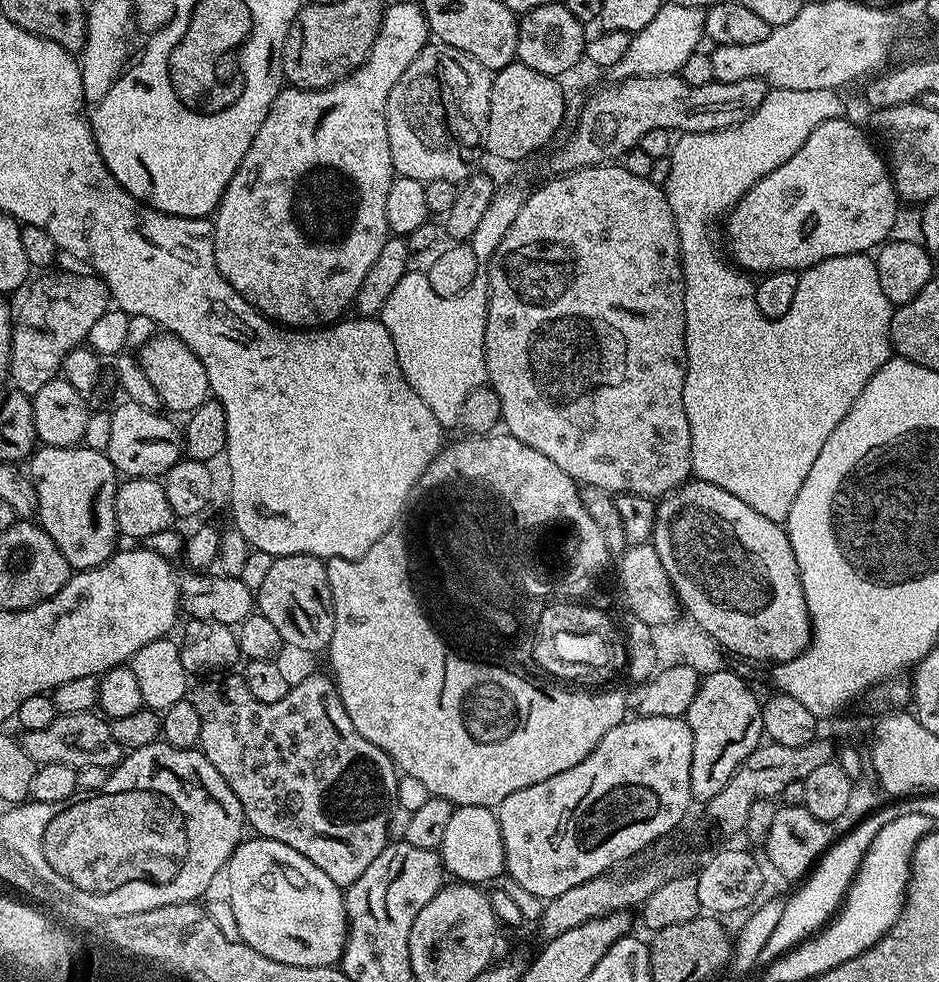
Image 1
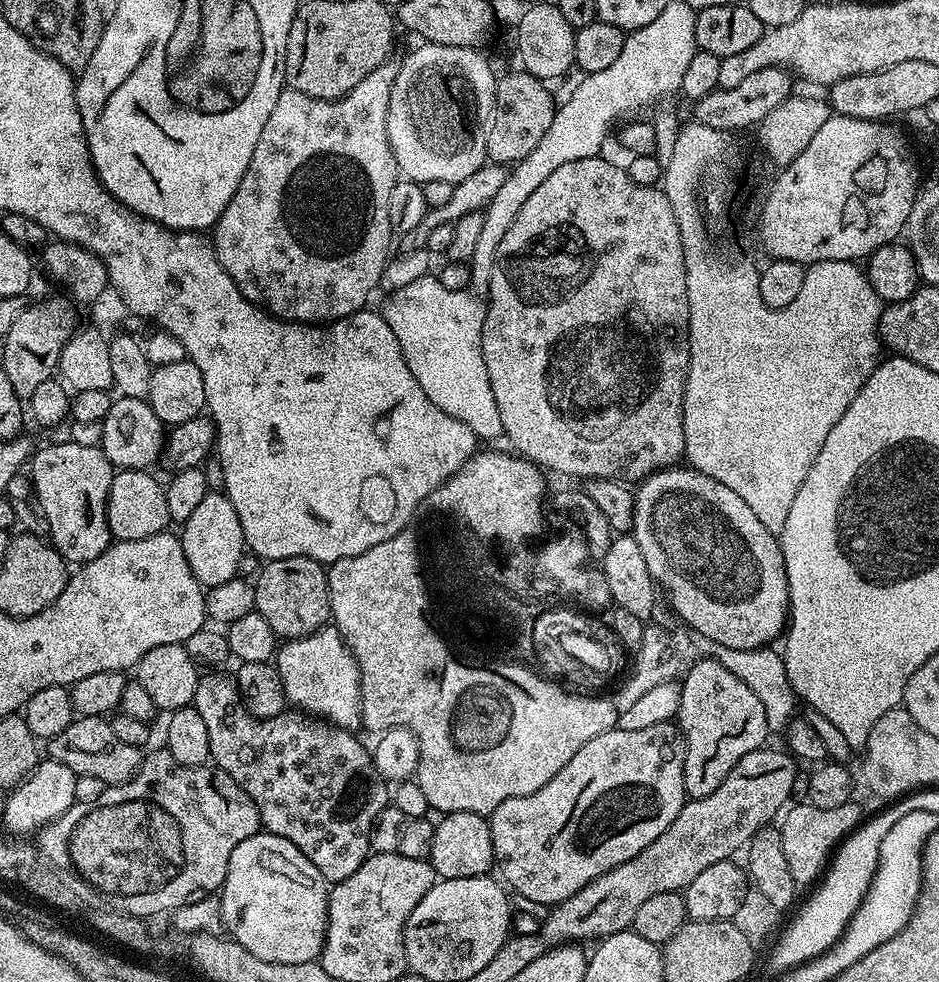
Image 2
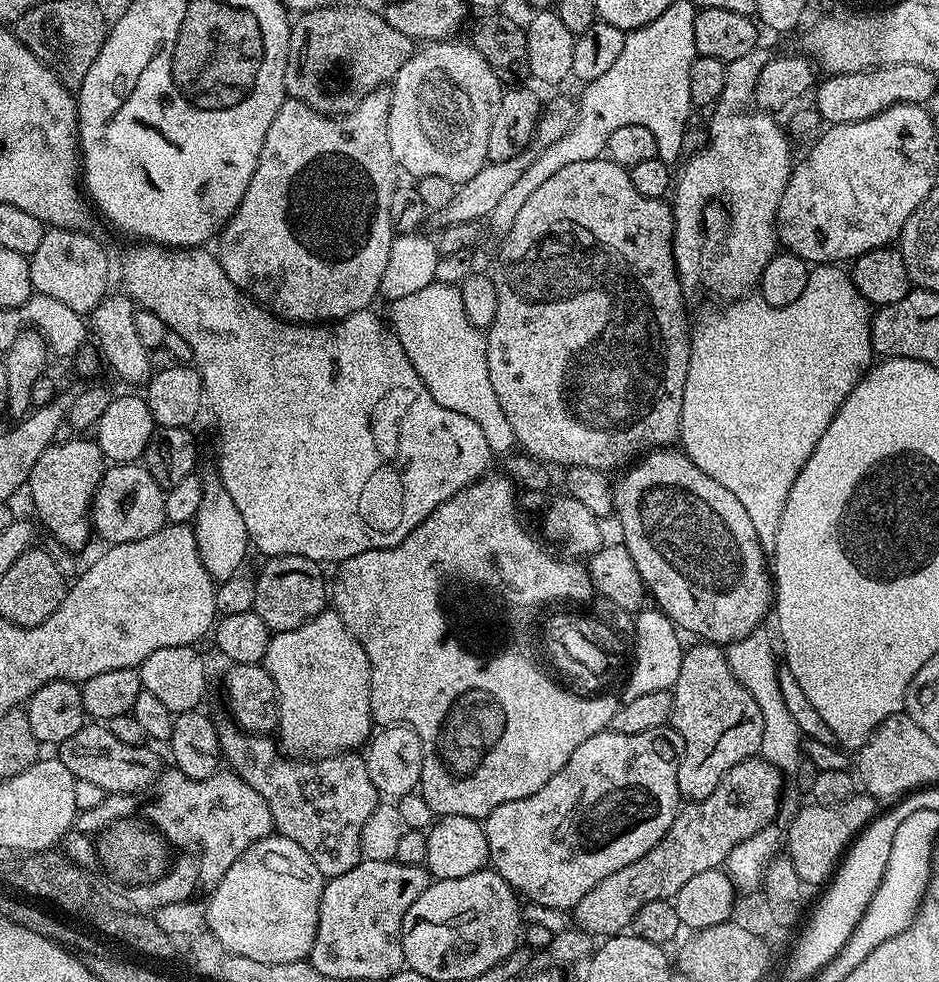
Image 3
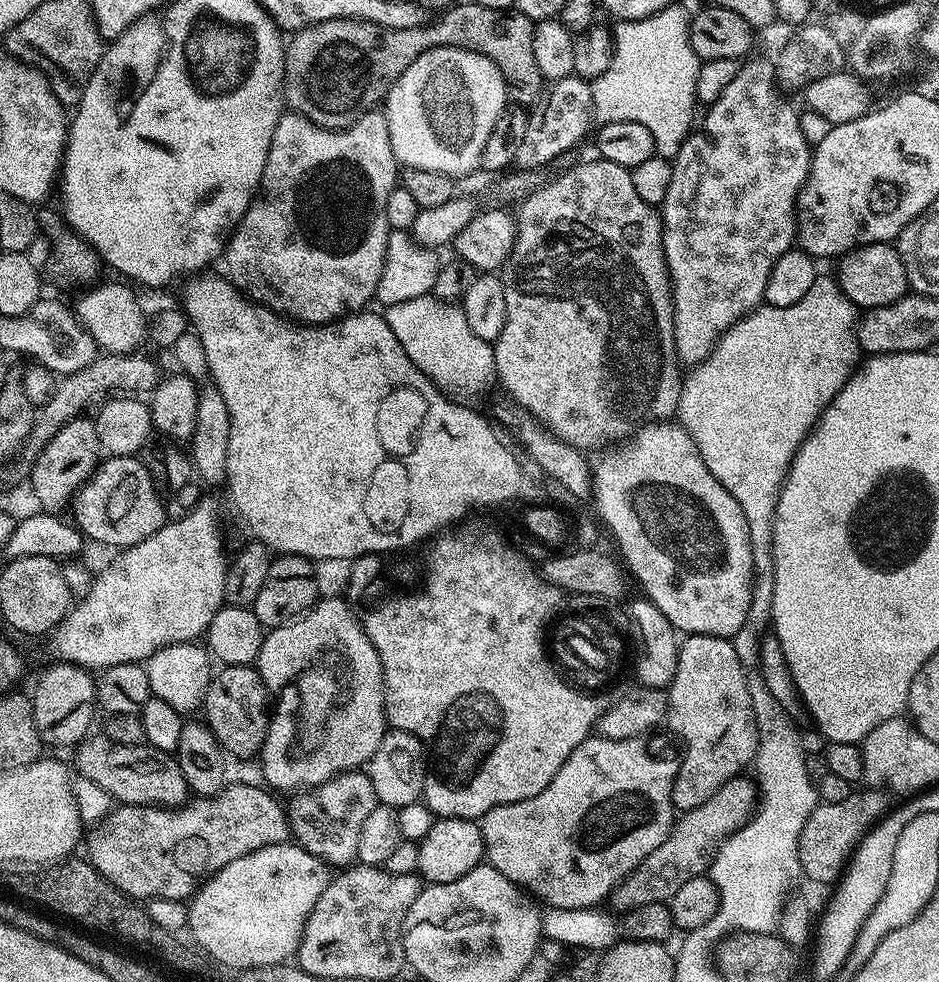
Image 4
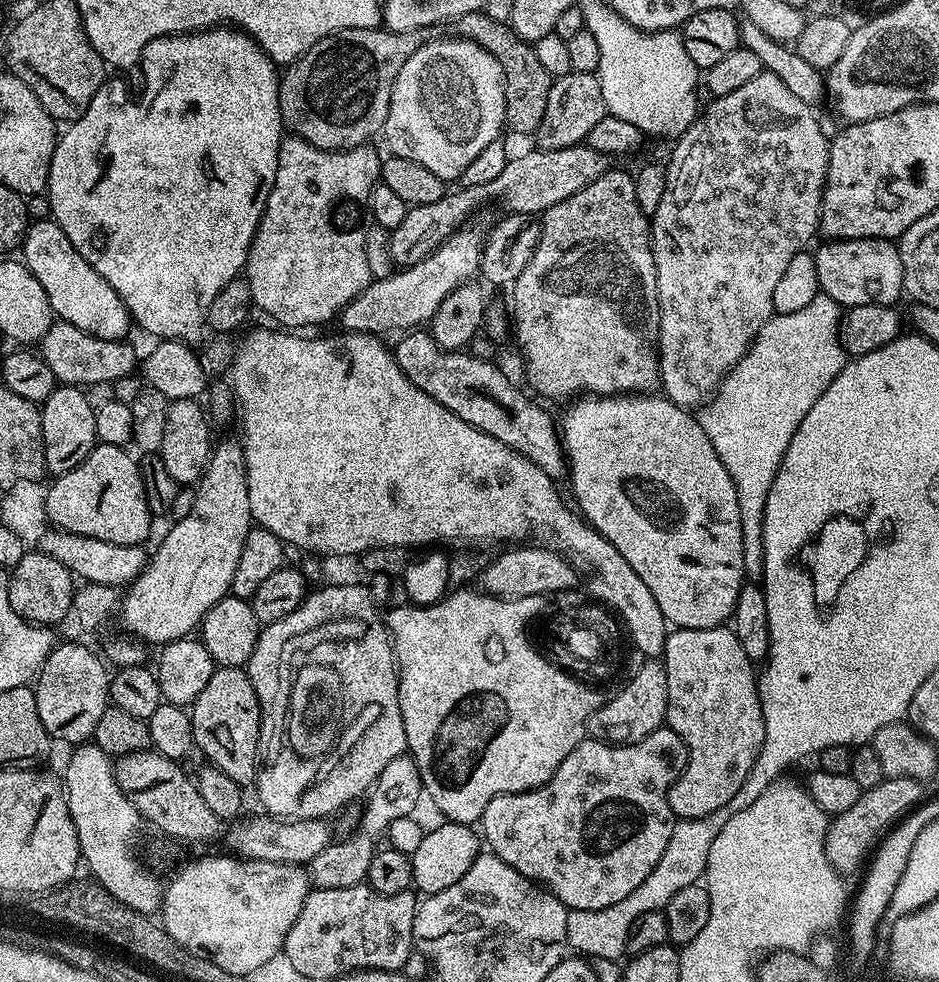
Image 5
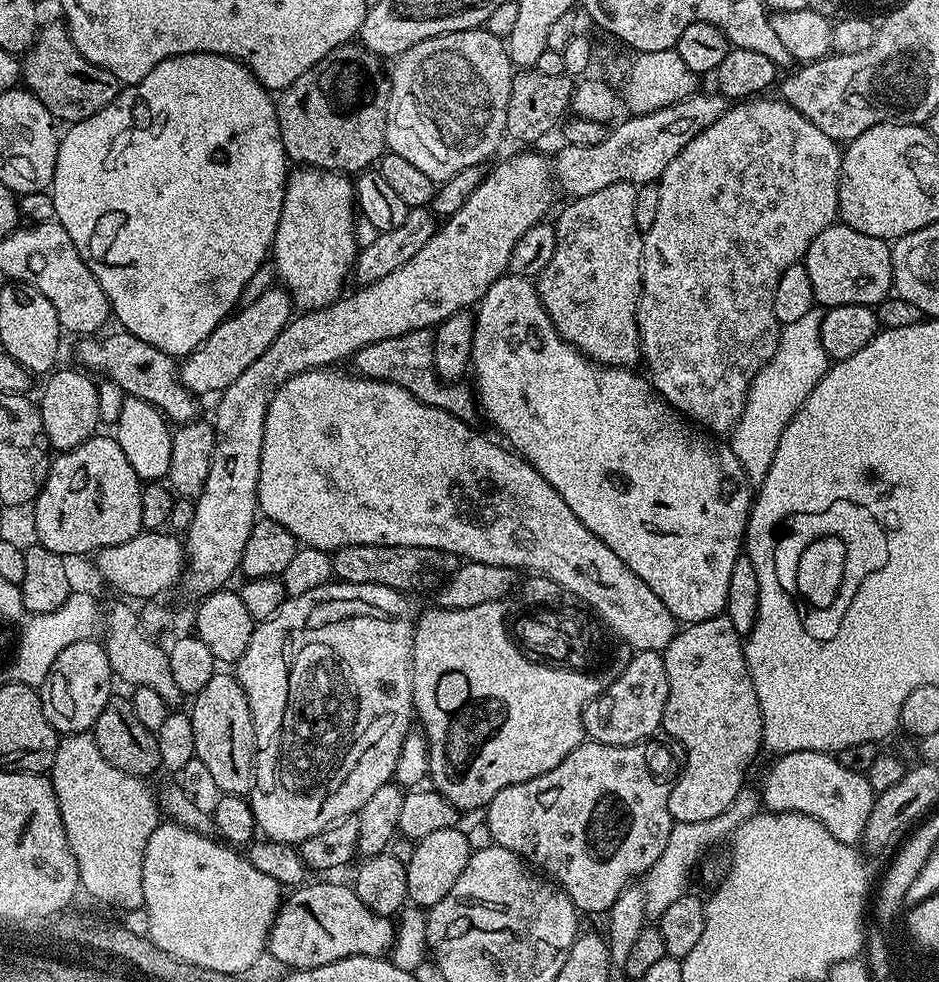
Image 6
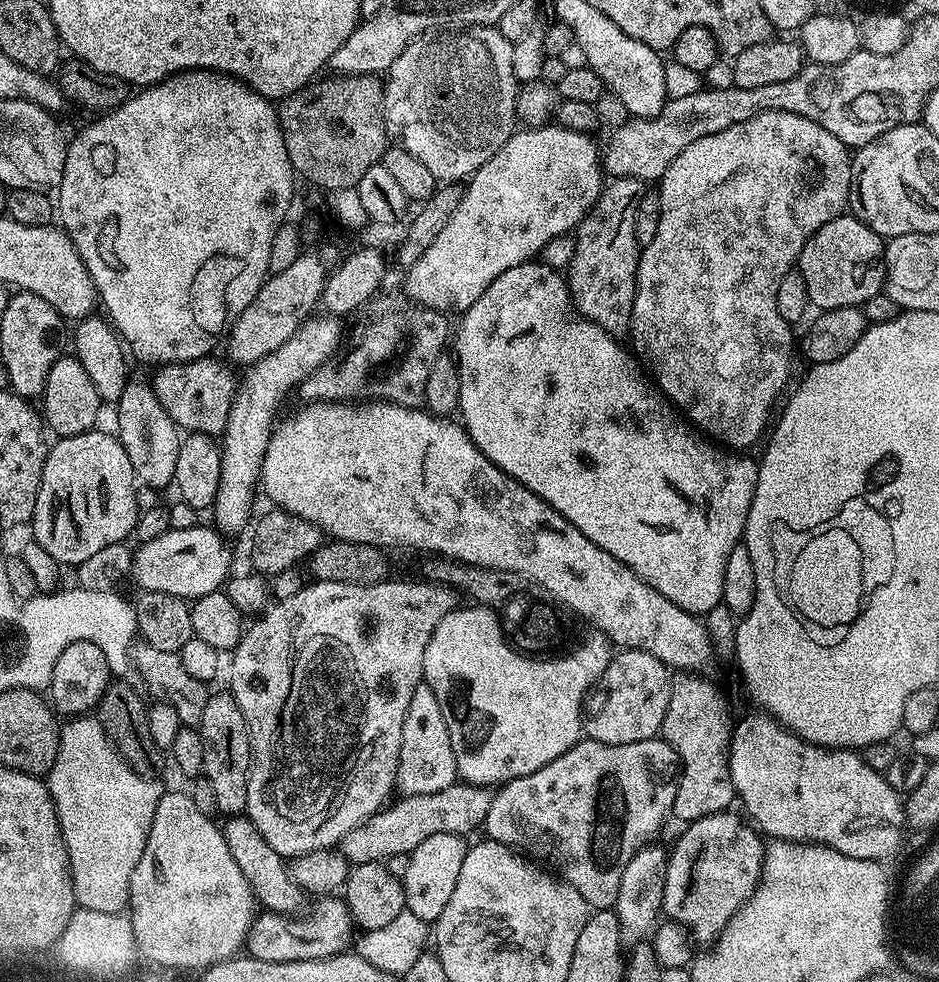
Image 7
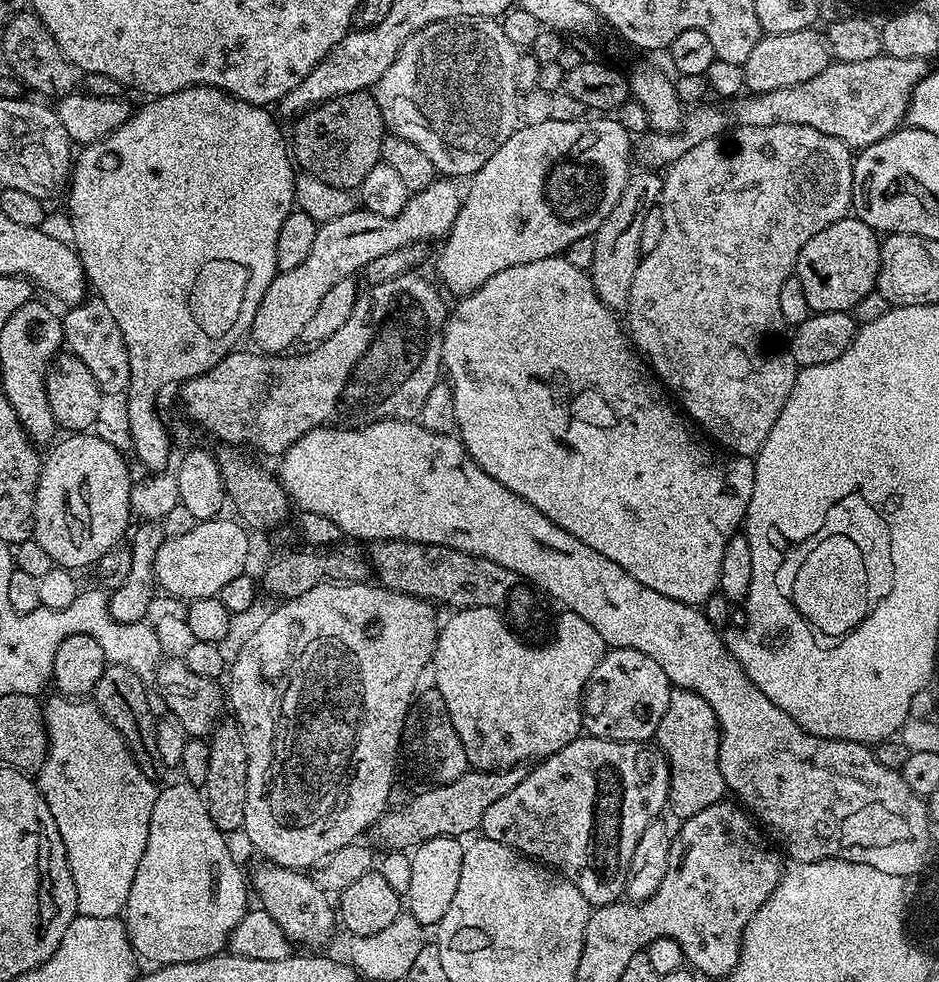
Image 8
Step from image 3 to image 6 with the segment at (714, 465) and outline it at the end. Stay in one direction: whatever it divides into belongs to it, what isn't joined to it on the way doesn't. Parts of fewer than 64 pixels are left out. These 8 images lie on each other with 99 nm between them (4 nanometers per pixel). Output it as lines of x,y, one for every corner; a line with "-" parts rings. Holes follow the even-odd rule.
813,306
803,318
798,318
798,322
783,325
780,329
778,350
774,350
774,358
770,358
770,362
748,386
748,397
744,403
740,421
730,433
730,439
732,439
730,447
753,485
759,486
764,481
770,470
770,462
774,462
774,450
778,450
782,430
786,430
786,426
792,421
794,414
798,414
802,402
806,402
806,398
810,398
810,390
814,390
814,386
818,386
820,379
828,373
830,361
822,346
822,334
820,333
823,317
824,312
819,307

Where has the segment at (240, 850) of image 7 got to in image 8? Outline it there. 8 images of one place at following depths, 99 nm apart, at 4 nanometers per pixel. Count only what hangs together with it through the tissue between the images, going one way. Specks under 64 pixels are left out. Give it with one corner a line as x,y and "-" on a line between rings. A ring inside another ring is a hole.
261,863
261,868
250,876
250,888
258,899
259,907
265,908
282,926
285,937
296,944
305,944
305,949
320,950
332,936
332,931
338,928
338,912
330,901
329,893
322,891
316,885
311,875
294,868
283,868
277,864

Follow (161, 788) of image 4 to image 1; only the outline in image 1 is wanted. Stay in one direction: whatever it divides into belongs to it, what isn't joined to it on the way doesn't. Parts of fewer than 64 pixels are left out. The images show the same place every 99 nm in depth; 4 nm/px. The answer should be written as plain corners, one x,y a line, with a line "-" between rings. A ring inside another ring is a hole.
95,711
78,714
58,714
43,730
30,730
19,737
20,745
38,766
65,764
78,769
82,766
102,766
112,770
122,759
120,743
114,738
112,725

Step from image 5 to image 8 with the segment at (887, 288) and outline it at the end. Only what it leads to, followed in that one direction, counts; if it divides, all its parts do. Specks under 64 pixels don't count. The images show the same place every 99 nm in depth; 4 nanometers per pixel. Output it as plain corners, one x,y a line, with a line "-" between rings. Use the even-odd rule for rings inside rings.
845,218
818,230
802,246
796,259
794,275
802,282
806,302
812,312
851,313
866,294
876,288
880,274
881,237
866,222

